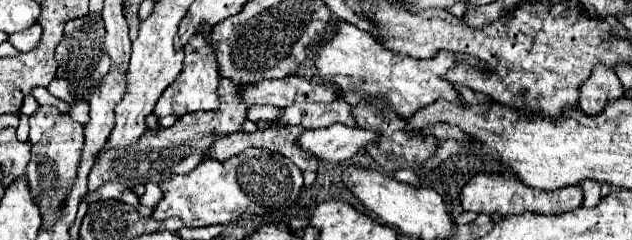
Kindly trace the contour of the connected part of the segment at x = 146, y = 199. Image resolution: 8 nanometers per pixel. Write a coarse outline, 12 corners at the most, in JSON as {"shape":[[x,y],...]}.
{"shape":[[148,182],[140,202],[148,208],[160,202],[164,192],[160,186]]}

